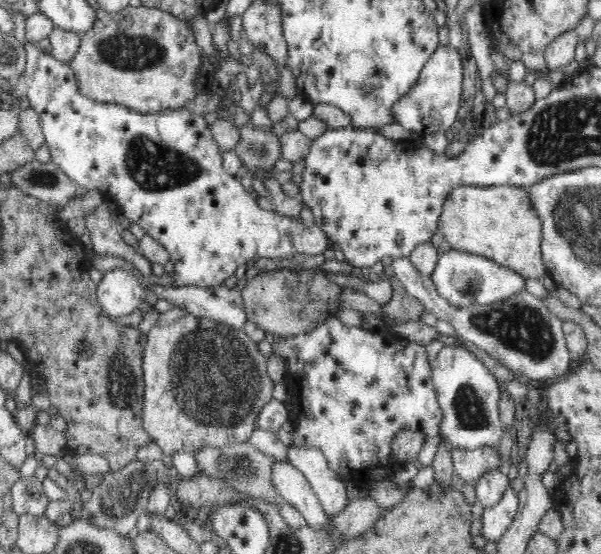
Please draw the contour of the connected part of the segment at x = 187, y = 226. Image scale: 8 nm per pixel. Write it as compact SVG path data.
M29 46L26 49L27 60L25 70L20 76L20 81L24 87L24 93L29 99L30 107L40 116L41 128L46 135L46 145L50 145L51 160L56 163L60 169L66 172L66 175L76 183L87 188L87 190L100 190L109 199L114 199L119 205L119 211L123 212L132 222L138 223L148 234L168 251L169 260L174 265L174 279L172 287L182 288L183 286L198 286L200 288L212 288L215 286L224 287L224 281L235 275L236 270L241 265L248 265L251 260L256 258L286 258L297 254L306 254L309 256L323 255L329 247L327 236L315 224L312 227L306 227L301 219L296 217L288 218L282 216L279 212L264 211L260 209L256 199L246 191L240 184L240 179L232 176L224 170L222 166L221 151L216 147L214 138L210 135L209 125L202 117L189 113L184 108L170 109L152 114L142 114L129 110L126 106L117 103L104 103L90 99L79 91L79 79L75 76L75 71L68 63L57 61L52 55L45 55L39 51L38 47Z

